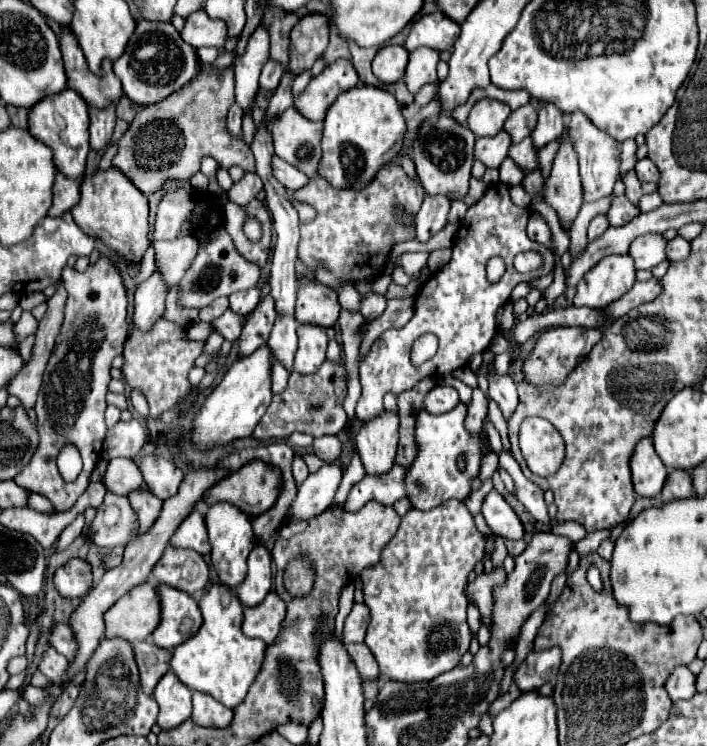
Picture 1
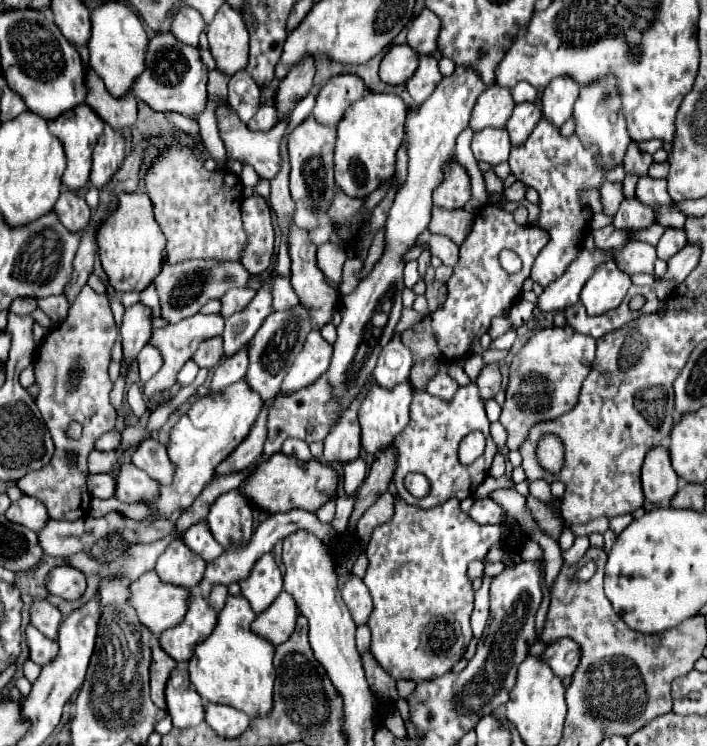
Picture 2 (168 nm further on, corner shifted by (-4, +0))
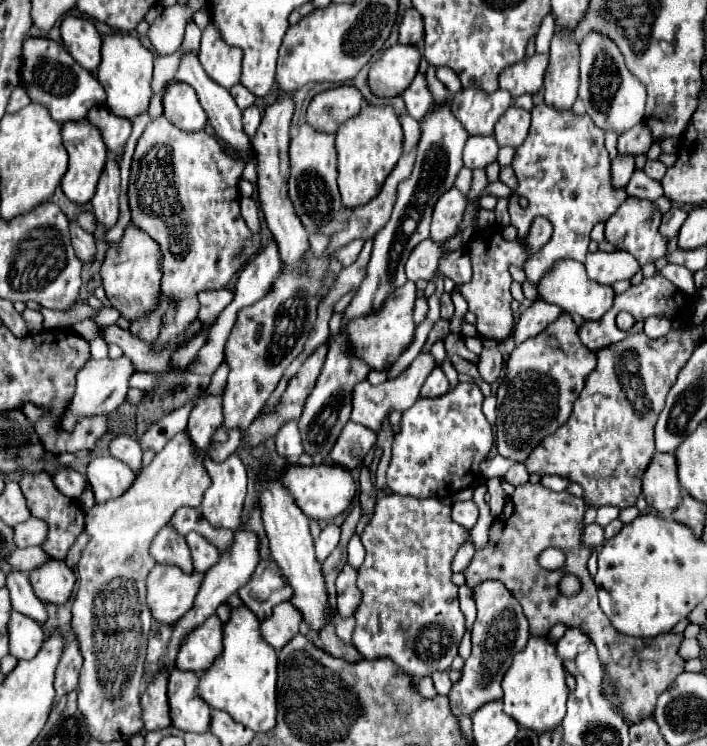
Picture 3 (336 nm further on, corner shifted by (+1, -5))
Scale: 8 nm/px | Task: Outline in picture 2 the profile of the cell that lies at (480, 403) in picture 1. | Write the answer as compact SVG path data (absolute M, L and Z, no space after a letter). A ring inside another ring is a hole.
M488 363L482 367L478 379L478 389L480 389L480 397L482 399L490 399L494 397L500 387L502 387L502 377L500 377L500 365L498 363Z

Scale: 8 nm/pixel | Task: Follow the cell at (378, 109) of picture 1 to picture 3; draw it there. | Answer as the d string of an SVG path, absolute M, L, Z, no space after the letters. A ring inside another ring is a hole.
M365 106L355 118L349 118L341 124L341 130L337 132L337 154L339 154L339 192L343 198L343 204L347 208L357 208L373 200L385 178L395 168L397 160L401 158L401 144L403 144L403 130L399 116L391 106Z

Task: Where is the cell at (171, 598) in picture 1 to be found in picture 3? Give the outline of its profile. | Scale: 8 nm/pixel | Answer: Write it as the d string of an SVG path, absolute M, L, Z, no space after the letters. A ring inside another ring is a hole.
M217 614L209 616L197 630L191 630L179 646L175 666L179 670L205 672L215 654L221 652L221 620Z

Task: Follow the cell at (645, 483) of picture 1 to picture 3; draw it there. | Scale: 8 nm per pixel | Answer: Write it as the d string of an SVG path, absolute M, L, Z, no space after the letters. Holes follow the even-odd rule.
M655 454L651 464L647 466L643 474L643 496L647 500L647 506L663 512L663 510L675 510L681 500L681 486L677 482L677 462L673 462L673 454Z

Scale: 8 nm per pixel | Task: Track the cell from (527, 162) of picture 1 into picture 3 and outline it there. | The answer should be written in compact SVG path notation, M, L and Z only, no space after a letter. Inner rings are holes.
M545 104L535 106L531 114L529 136L515 148L511 162L519 186L509 198L509 214L521 238L527 234L535 216L545 216L553 224L551 240L525 264L527 280L537 286L539 280L553 270L555 262L569 258L585 262L591 228L599 220L607 220L625 202L627 192L611 186L611 162L603 134L593 126L589 116L575 116L573 112L557 114L557 110ZM519 196L527 198L525 208L519 206Z

